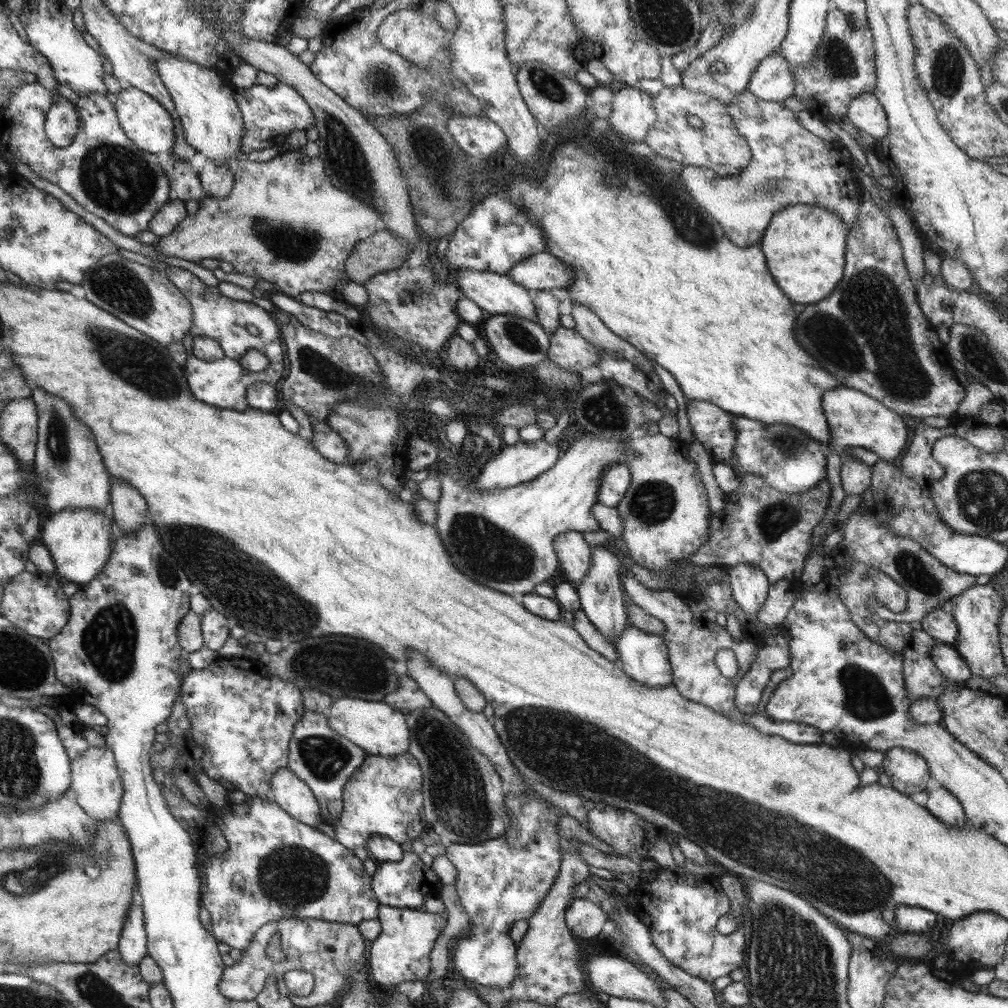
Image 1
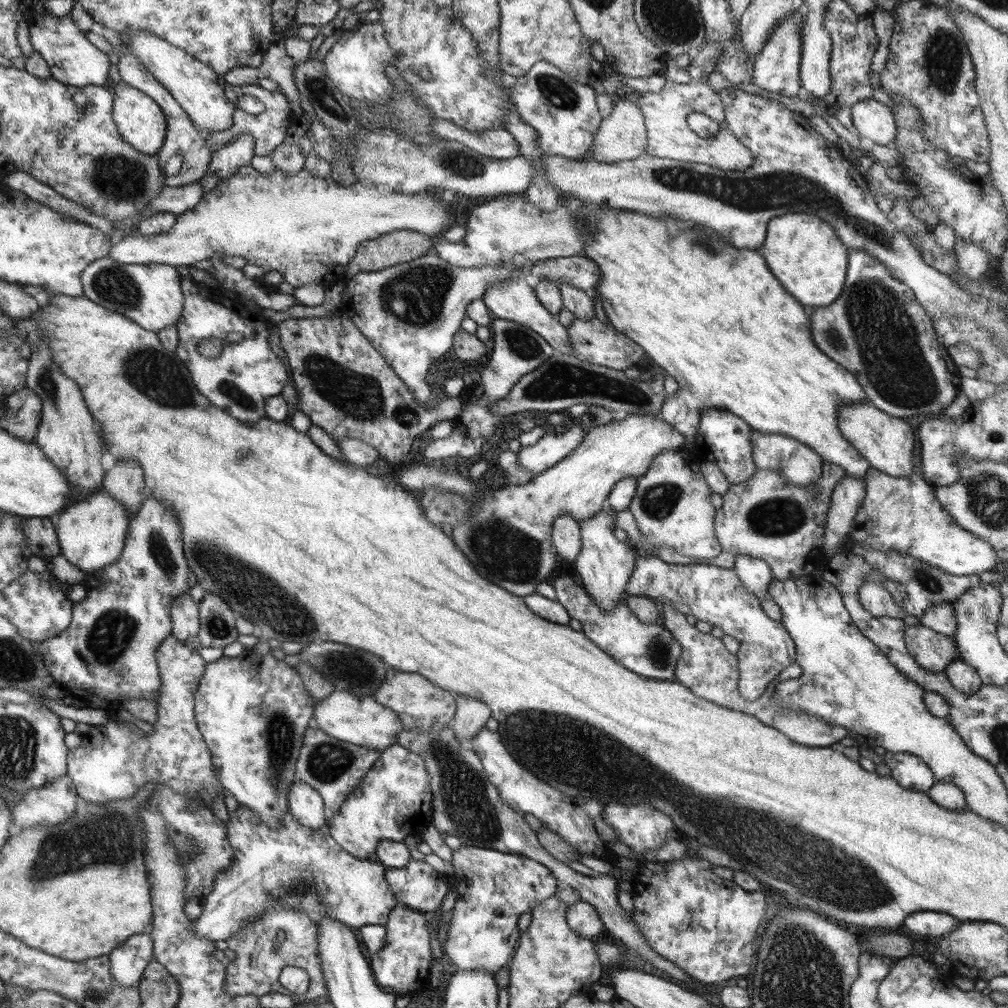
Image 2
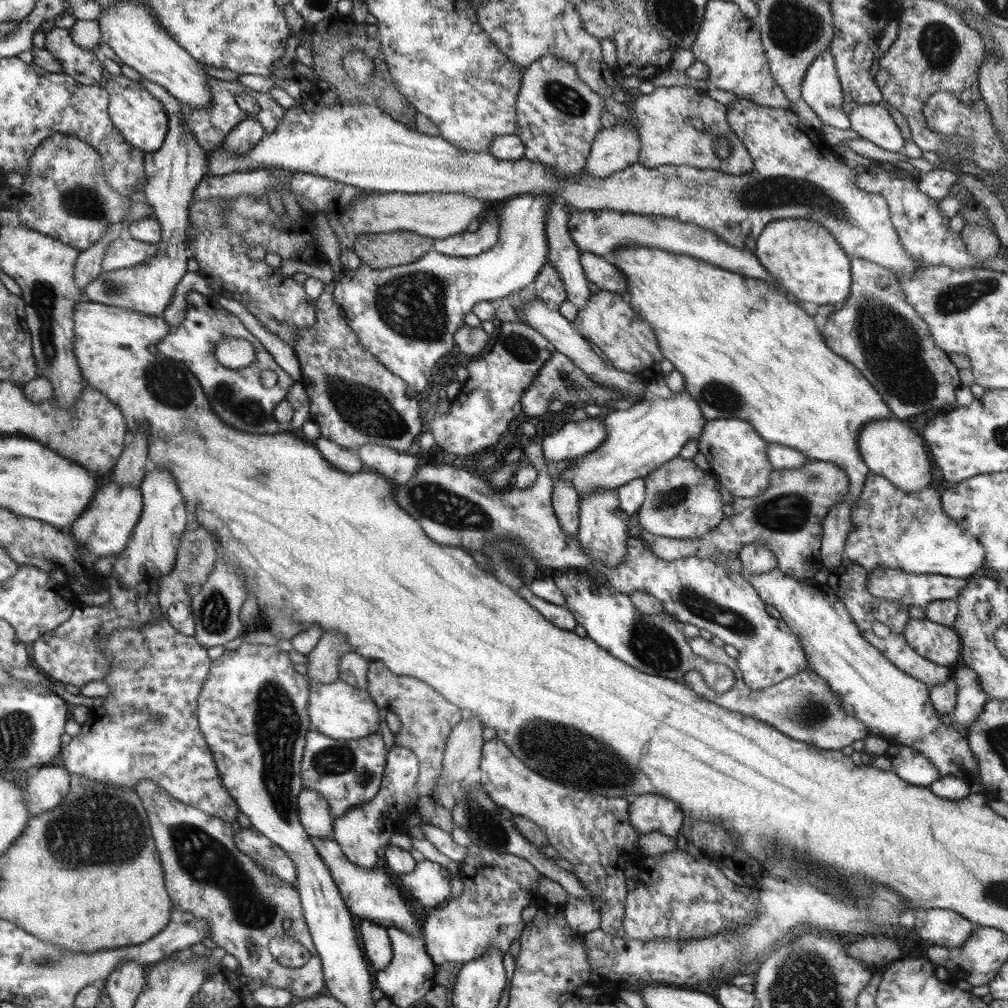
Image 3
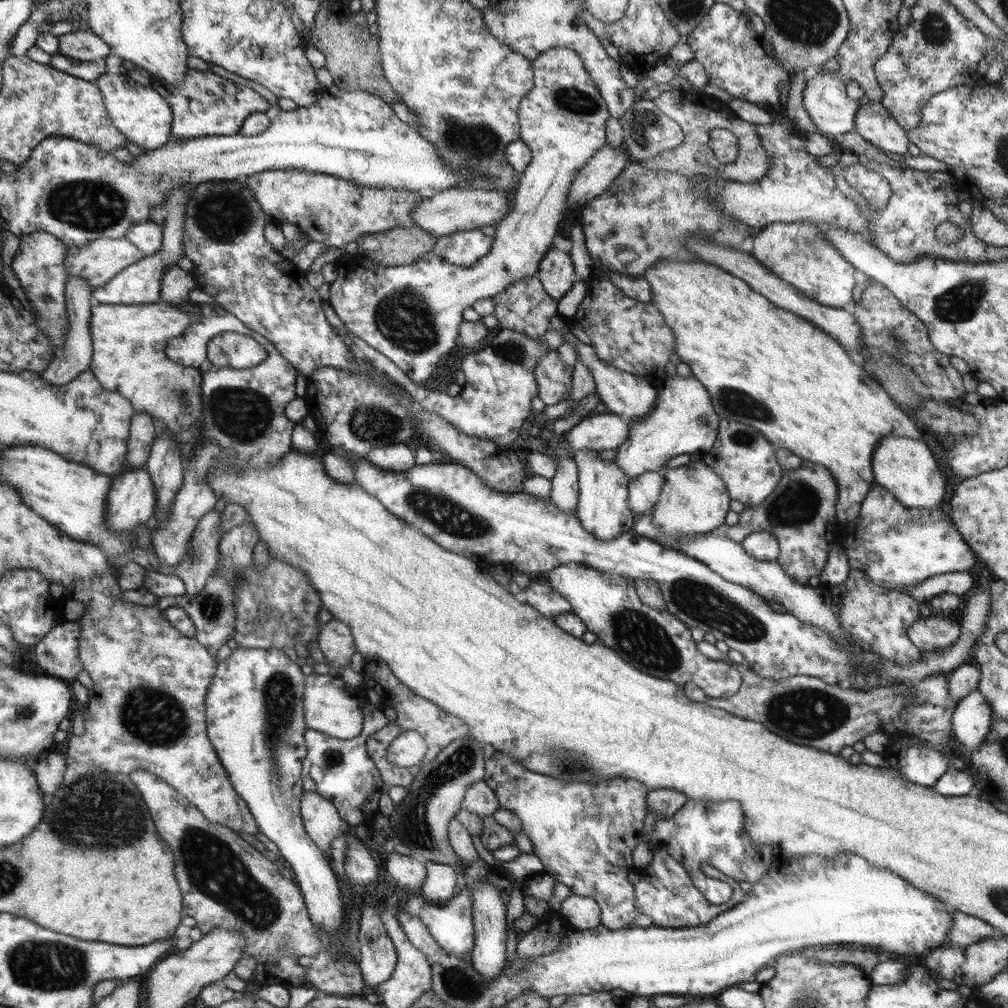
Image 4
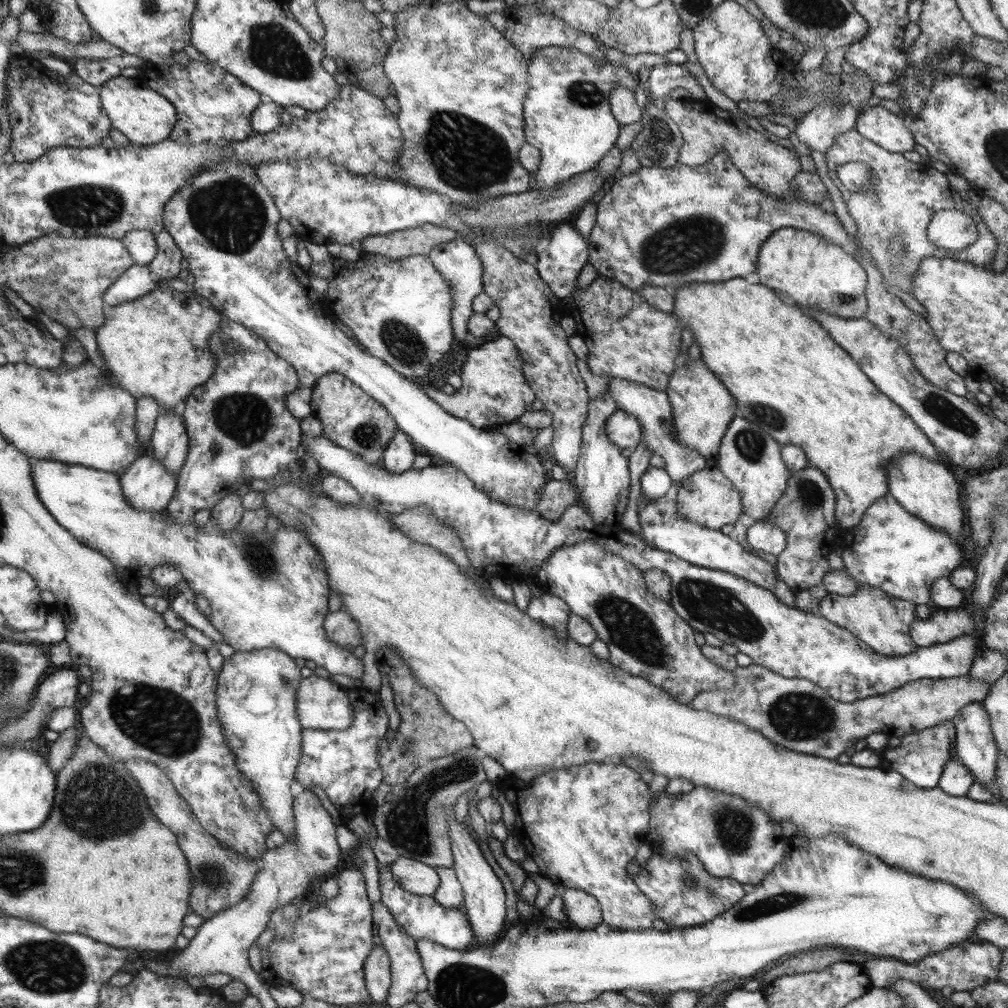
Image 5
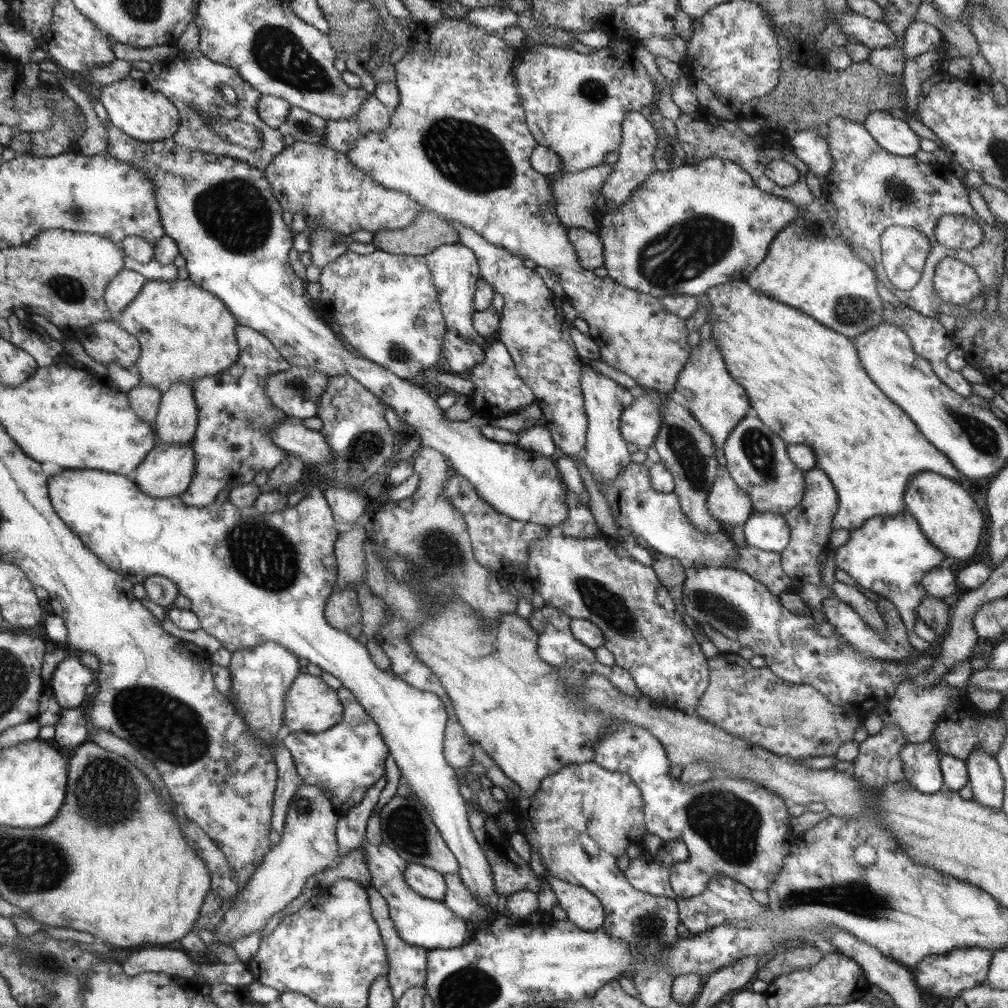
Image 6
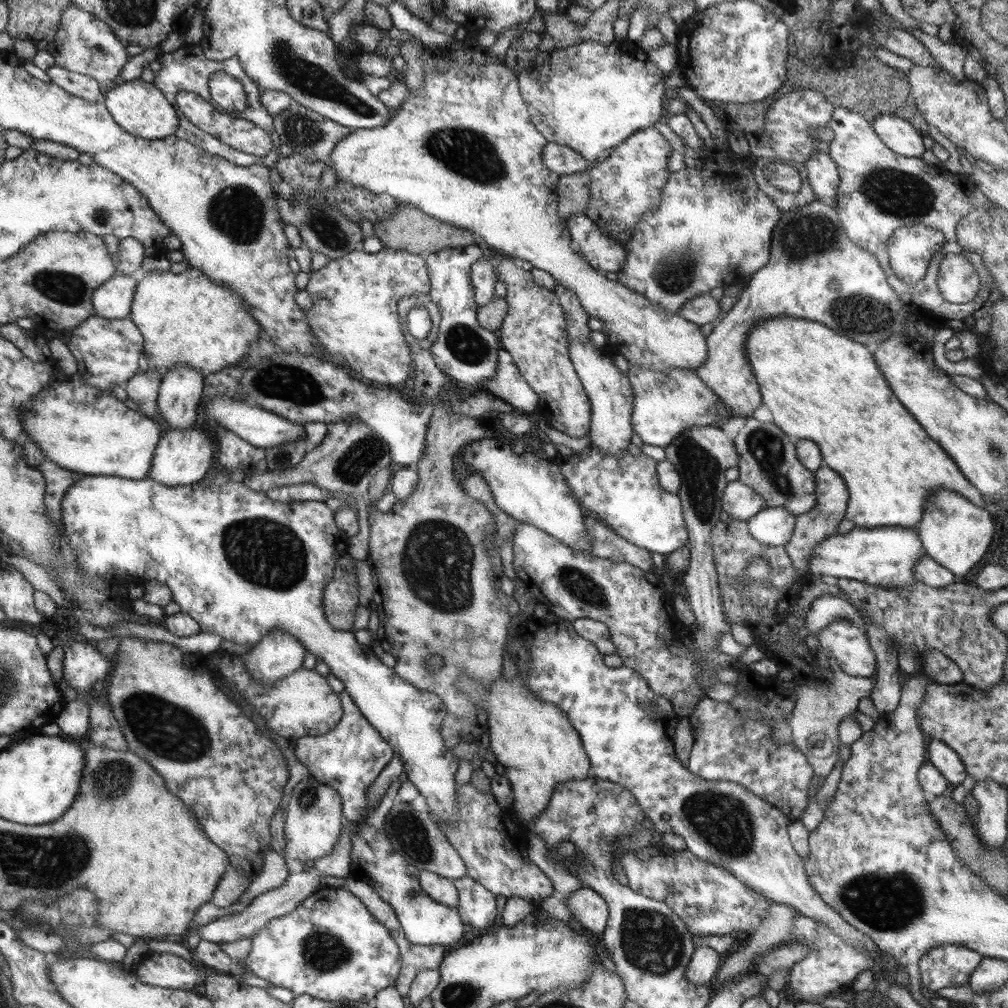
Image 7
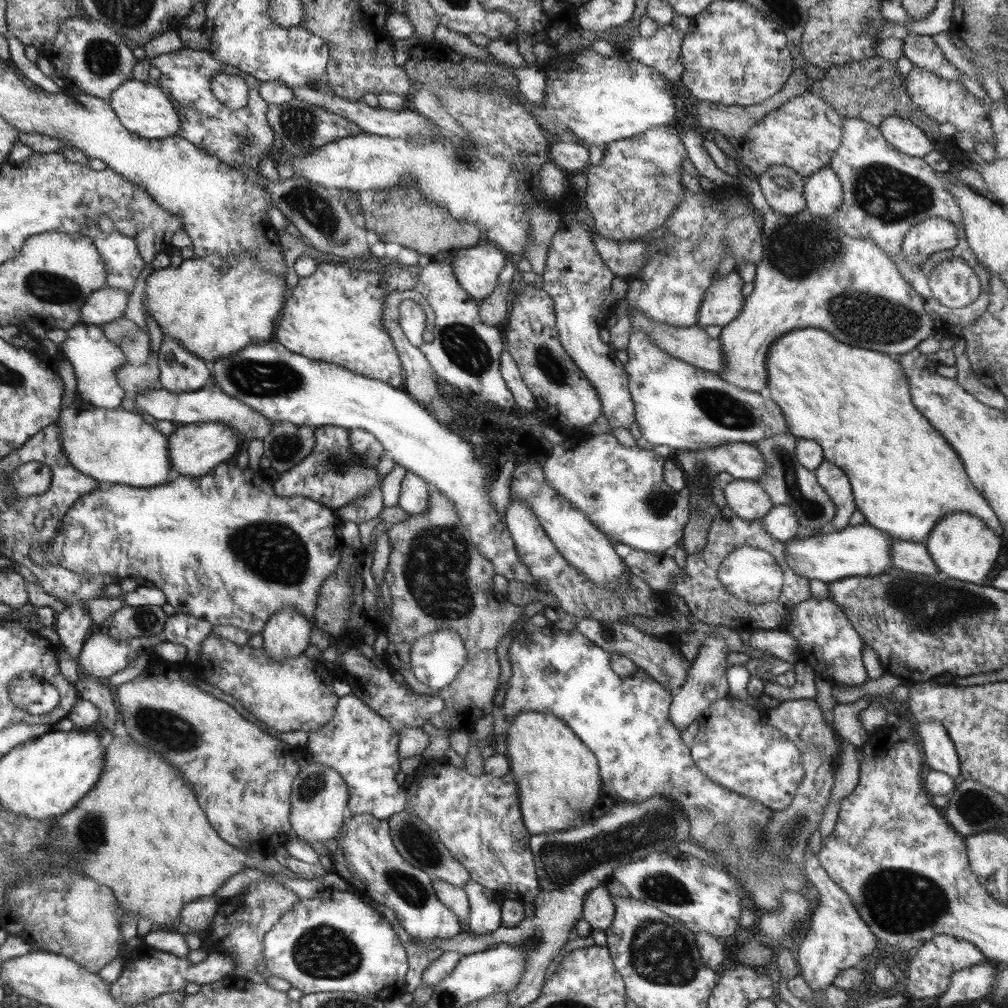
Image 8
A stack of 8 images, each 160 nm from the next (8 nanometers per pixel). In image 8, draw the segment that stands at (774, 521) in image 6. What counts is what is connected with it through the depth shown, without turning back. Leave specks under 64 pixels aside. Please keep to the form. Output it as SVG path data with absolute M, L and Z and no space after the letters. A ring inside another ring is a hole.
M789 505L772 507L772 510L761 520L768 534L780 542L793 540L800 530L799 519Z

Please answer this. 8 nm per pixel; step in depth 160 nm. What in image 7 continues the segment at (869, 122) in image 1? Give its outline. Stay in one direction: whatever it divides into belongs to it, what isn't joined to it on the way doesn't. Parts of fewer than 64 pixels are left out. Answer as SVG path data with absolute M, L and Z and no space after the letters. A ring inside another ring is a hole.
M881 114L871 122L880 140L900 156L921 158L926 152L921 131L899 116Z

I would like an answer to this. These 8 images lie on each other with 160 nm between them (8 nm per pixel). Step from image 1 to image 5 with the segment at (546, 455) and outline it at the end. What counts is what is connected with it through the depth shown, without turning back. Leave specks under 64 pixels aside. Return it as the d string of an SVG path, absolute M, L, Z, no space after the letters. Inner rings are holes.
M622 411L609 416L603 431L610 442L621 449L633 450L642 442L640 423L635 419L635 416L630 416L627 412Z

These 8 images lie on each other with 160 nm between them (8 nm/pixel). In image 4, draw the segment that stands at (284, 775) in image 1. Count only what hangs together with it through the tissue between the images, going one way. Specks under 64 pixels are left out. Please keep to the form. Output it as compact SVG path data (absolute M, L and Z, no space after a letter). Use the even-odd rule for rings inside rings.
M306 792L303 795L300 813L311 839L324 850L332 847L330 842L334 840L334 834L352 833L350 824L339 815L336 806L319 793Z

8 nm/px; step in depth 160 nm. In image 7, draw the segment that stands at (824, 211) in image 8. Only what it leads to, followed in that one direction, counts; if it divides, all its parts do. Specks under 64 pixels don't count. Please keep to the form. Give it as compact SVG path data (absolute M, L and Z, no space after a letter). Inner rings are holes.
M814 151L803 164L816 198L833 202L840 179L837 164L832 157L826 151Z

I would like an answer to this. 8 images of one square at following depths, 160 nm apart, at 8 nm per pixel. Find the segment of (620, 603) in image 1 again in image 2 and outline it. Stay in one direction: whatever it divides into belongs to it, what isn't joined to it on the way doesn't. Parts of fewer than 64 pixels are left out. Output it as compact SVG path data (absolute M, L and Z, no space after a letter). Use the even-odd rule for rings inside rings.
M605 506L600 512L579 524L582 548L574 562L574 570L576 574L580 574L584 590L603 610L612 610L619 602L624 601L638 555L635 546L628 541L618 541L614 536L615 512L613 508Z

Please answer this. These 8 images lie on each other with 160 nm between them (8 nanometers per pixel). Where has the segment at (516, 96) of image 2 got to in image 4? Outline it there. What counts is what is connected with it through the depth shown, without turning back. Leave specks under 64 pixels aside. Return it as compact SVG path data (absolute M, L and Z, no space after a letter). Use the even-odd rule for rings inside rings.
M552 48L531 61L534 86L520 101L518 107L520 139L531 150L531 161L518 174L518 184L511 192L511 209L507 217L495 228L490 252L470 268L449 264L433 251L423 254L416 263L406 265L380 265L367 260L360 252L344 254L335 262L338 277L330 283L328 302L350 333L362 338L368 346L387 356L411 380L426 384L436 374L436 364L442 354L457 344L459 325L466 308L482 299L500 295L508 285L536 275L538 264L553 246L553 238L565 215L568 191L581 168L607 144L606 121L611 117L605 100L598 92L591 76L586 72L582 59L568 48Z

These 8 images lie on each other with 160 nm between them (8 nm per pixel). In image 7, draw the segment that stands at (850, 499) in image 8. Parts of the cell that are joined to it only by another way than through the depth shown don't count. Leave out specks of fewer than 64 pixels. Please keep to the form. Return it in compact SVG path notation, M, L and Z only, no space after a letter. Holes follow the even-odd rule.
M823 464L815 472L815 485L816 506L811 511L796 516L797 521L795 522L794 533L791 539L784 545L793 567L798 570L798 574L802 576L805 583L810 582L811 579L808 576L807 568L809 568L809 560L814 547L824 539L837 533L838 526L844 518L847 502L849 501L849 492L842 477L829 466Z

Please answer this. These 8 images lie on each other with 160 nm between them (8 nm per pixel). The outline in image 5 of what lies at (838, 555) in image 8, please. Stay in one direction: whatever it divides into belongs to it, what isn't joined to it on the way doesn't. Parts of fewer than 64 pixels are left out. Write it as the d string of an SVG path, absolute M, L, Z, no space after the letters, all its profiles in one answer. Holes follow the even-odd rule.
M890 493L881 496L866 509L857 527L859 531L855 535L854 528L850 528L844 539L839 541L845 569L858 584L869 584L897 599L907 600L918 606L931 604L932 583L942 576L949 577L962 564L963 553L956 540L948 533L938 532L924 523L924 520L908 512Z

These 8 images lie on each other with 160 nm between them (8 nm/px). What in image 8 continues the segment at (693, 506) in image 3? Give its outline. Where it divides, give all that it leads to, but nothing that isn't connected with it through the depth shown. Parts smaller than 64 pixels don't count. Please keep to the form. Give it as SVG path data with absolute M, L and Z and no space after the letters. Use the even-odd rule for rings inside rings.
M734 479L722 490L728 513L753 521L766 516L774 507L773 500L760 483L752 479Z

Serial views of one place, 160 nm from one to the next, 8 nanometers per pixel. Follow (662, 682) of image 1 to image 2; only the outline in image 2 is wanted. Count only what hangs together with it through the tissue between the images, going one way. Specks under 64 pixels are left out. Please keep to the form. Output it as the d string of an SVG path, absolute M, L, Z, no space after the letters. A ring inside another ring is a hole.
M554 575L551 580L556 593L555 601L568 611L571 618L581 622L583 633L616 662L649 679L675 680L674 670L681 653L681 646L661 622L646 624L638 620L624 601L619 602L612 610L603 610L589 598L584 587L576 584L574 578L568 575Z

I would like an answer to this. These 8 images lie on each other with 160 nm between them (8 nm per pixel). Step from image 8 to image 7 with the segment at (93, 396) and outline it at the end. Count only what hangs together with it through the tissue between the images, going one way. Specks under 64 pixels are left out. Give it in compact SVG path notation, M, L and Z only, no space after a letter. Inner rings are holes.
M93 315L71 331L62 331L57 336L71 350L77 360L77 371L88 384L100 392L112 394L115 385L122 385L139 372L139 360L143 353L143 336L130 318L106 320Z

